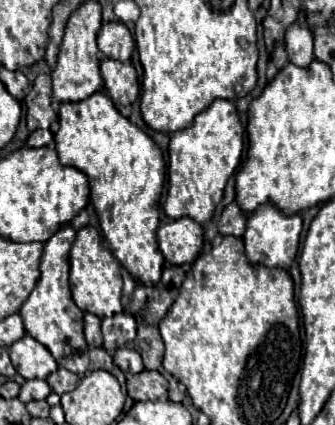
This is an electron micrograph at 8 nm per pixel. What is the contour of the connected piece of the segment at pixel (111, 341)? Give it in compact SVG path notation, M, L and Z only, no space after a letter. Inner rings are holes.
M120 312L102 320L102 336L106 352L114 354L118 348L124 348L136 336L136 320L134 316Z

